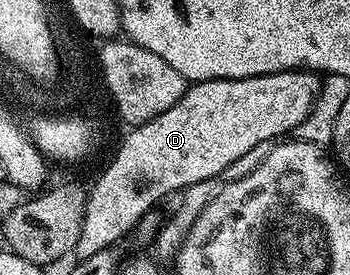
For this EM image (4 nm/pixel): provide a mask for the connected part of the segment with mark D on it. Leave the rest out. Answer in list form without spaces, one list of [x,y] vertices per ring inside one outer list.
[[[291,69],[233,81],[189,84],[170,111],[162,111],[162,115],[127,130],[112,162],[90,185],[75,256],[83,259],[113,248],[163,197],[212,181],[234,159],[242,159],[250,147],[291,134],[307,119],[321,82],[311,71]]]

